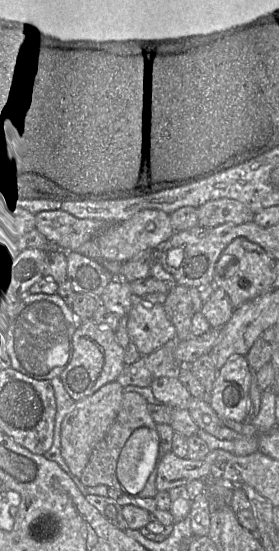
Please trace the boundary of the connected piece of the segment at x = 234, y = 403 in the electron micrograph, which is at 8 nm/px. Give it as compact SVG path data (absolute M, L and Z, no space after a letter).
M234 355L221 367L207 396L216 414L231 421L246 421L253 374L255 376L243 355Z

